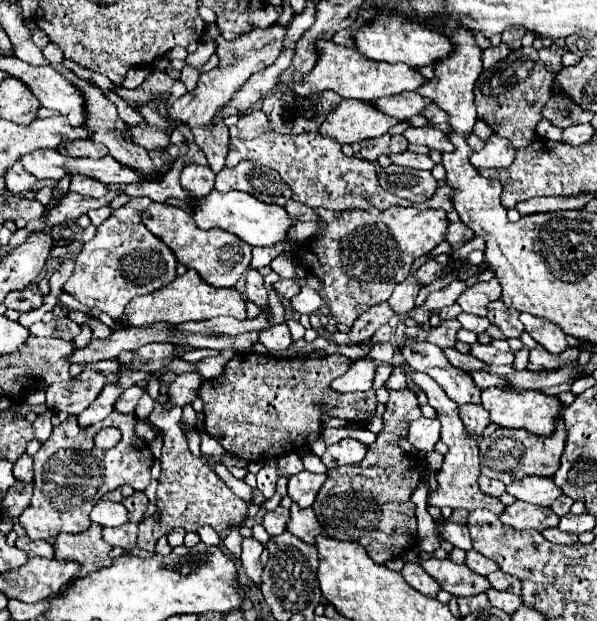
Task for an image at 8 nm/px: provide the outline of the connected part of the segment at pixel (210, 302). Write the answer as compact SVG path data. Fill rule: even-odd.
M186 271L182 277L176 277L172 283L160 287L158 291L152 291L148 295L136 297L130 301L124 309L122 325L126 327L146 327L152 323L186 323L186 321L202 321L202 319L212 319L220 315L230 315L234 319L246 319L246 303L238 289L216 289L210 287L208 283L202 283L200 275L194 271Z

